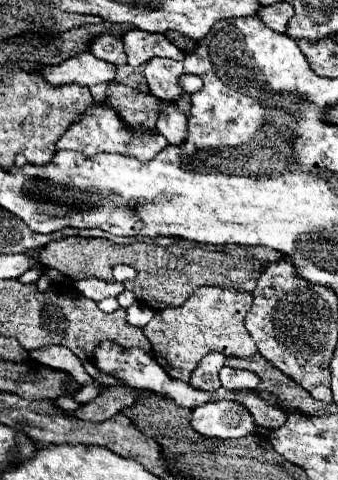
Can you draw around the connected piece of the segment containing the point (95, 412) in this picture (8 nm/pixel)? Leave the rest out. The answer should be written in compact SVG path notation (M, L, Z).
M109 387L103 395L95 397L91 403L79 407L71 415L83 421L107 421L121 409L131 406L139 396L134 388Z

